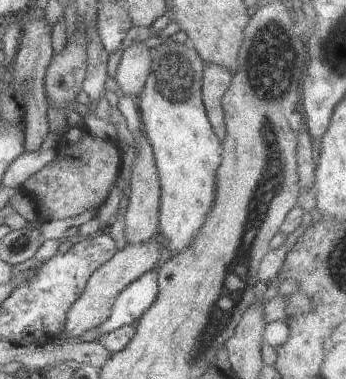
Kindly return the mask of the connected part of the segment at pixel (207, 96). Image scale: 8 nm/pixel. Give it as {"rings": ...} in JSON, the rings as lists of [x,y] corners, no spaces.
{"rings":[[[204,64],[202,78],[202,100],[209,119],[209,123],[220,141],[225,138],[225,119],[221,110],[221,96],[231,84],[231,74],[217,66],[217,64]]]}

